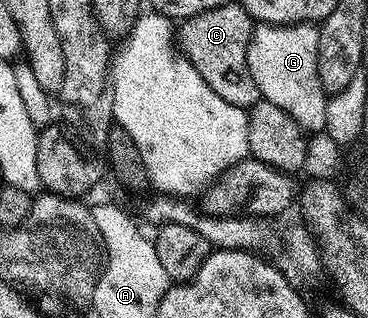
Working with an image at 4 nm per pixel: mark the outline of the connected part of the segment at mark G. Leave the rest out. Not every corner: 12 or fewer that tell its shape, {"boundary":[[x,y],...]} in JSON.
{"boundary":[[257,24],[247,45],[261,98],[305,134],[325,125],[313,26]]}

